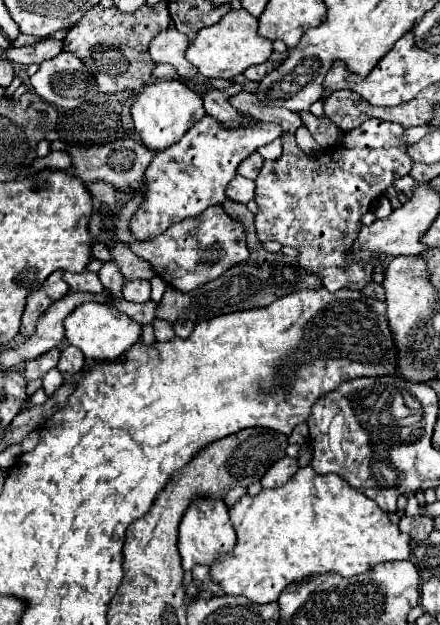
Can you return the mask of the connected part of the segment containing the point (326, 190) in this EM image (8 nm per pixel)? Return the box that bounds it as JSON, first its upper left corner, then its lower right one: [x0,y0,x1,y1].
[255,119,413,291]

